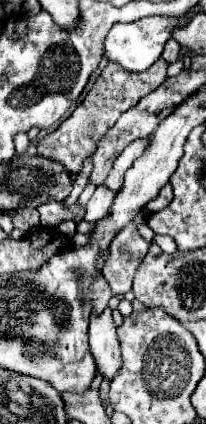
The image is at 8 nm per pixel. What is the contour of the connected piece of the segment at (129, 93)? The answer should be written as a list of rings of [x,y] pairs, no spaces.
[[[159,58],[147,72],[137,72],[137,74],[119,68],[119,64],[109,62],[103,68],[103,72],[99,74],[97,82],[89,90],[89,94],[85,96],[85,100],[75,108],[75,112],[55,132],[47,134],[37,144],[39,156],[55,160],[55,162],[61,162],[71,174],[77,174],[81,170],[85,158],[91,156],[97,150],[99,140],[107,134],[107,130],[111,126],[115,126],[119,116],[123,112],[127,112],[127,108],[135,106],[143,96],[147,96],[149,92],[153,92],[155,88],[159,88],[167,80],[167,68],[169,68],[169,62],[163,60],[163,58]]]

